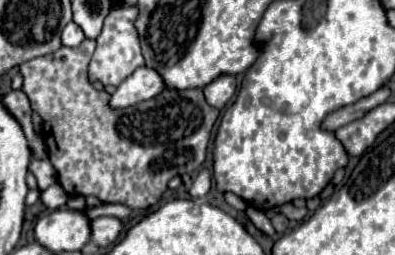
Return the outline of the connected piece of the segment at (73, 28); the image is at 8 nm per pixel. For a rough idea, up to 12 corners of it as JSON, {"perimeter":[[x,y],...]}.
{"perimeter":[[73,21],[61,35],[65,47],[77,47],[85,35]]}

